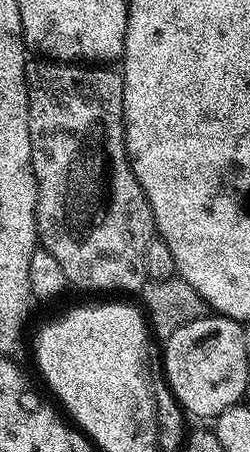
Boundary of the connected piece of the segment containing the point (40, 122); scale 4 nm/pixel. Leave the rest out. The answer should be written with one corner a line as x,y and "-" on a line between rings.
55,59
29,60
24,66
24,78
28,84
28,122
30,123
30,147
32,148
32,170
36,176
36,235
39,244
66,271
69,286
77,285
80,289
97,289
100,293
112,293
117,289
120,293
132,293
143,289
148,280
146,271
146,243
154,239
154,215
142,187
132,170
128,160
128,148
124,142
124,79
112,67
97,67
92,63
69,63

